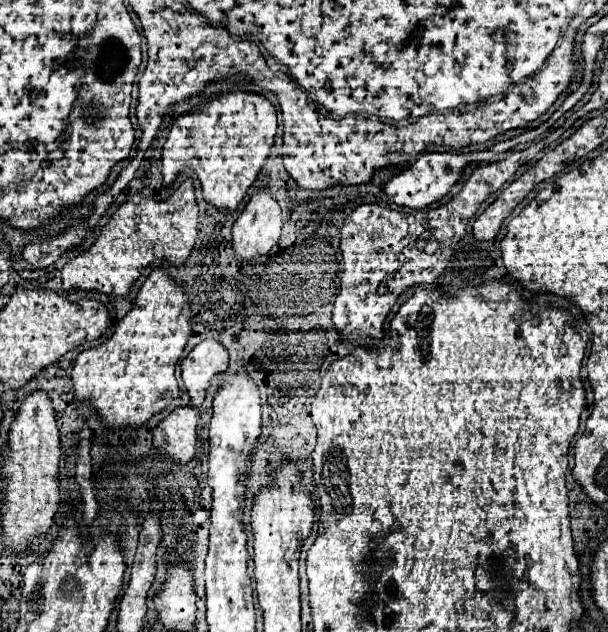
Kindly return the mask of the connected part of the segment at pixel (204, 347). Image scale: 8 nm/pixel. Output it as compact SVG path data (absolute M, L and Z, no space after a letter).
M213 338L197 344L187 358L181 362L181 376L191 398L191 404L199 408L205 400L211 378L219 372L225 372L229 366L227 350Z

